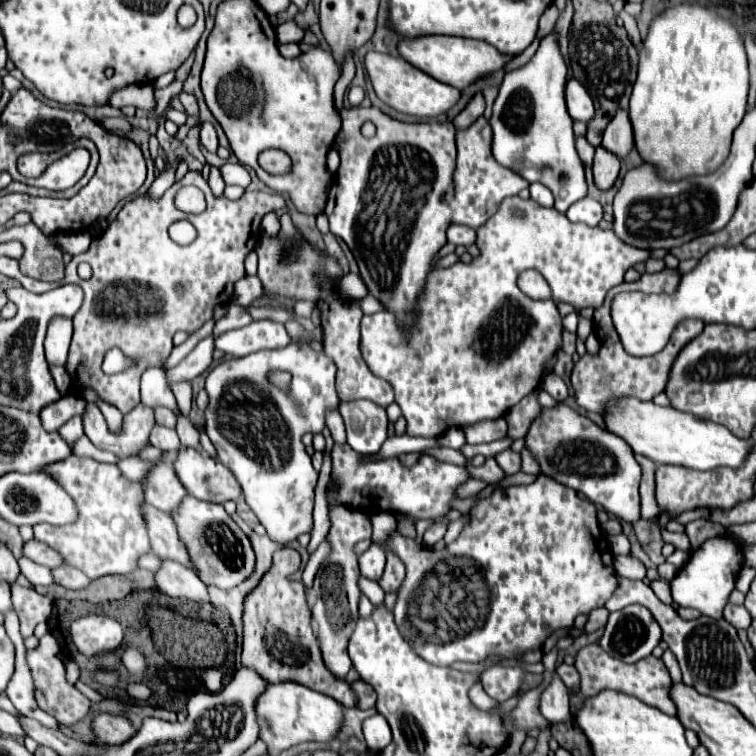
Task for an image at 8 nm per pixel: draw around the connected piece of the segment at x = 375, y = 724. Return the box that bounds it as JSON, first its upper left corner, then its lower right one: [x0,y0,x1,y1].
[363,713,391,751]

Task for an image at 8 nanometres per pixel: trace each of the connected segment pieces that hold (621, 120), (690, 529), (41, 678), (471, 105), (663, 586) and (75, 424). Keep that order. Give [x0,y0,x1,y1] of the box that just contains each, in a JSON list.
[[603,109,633,157],[685,519,725,553],[27,635,91,725],[455,93,485,127],[651,579,673,605],[59,416,83,451]]

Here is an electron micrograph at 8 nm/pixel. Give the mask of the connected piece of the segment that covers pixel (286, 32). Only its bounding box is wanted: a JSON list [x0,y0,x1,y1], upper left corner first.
[275,21,305,43]

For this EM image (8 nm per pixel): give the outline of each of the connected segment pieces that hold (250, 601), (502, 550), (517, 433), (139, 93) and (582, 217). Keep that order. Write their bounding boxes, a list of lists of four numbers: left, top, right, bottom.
[[241,569,357,707],[389,475,619,667],[505,389,541,439],[111,83,155,111],[567,197,603,227]]

